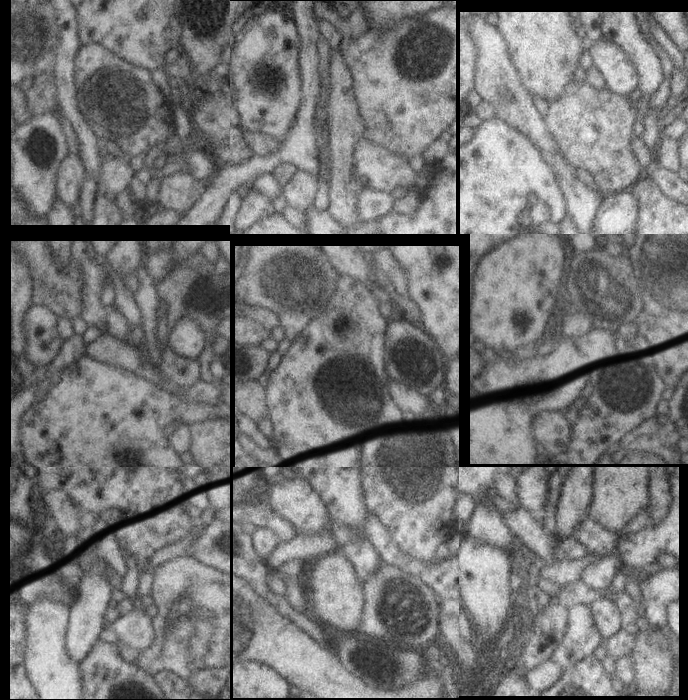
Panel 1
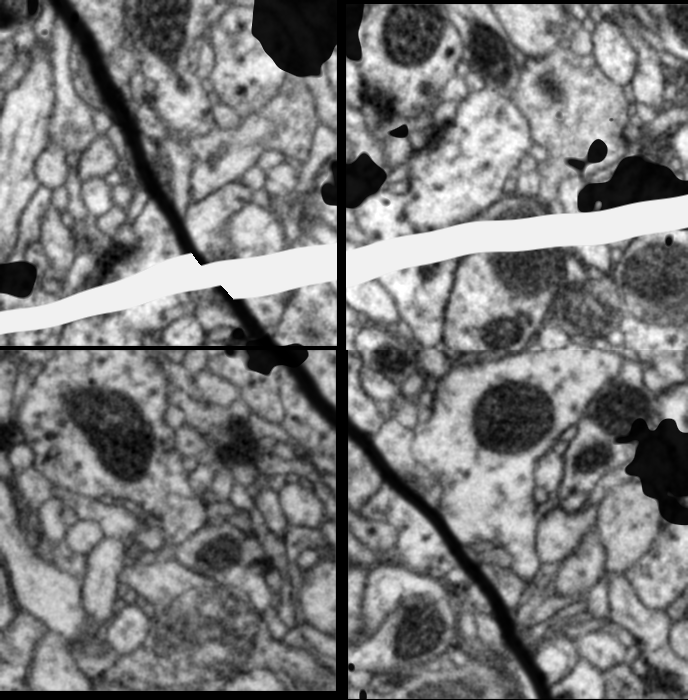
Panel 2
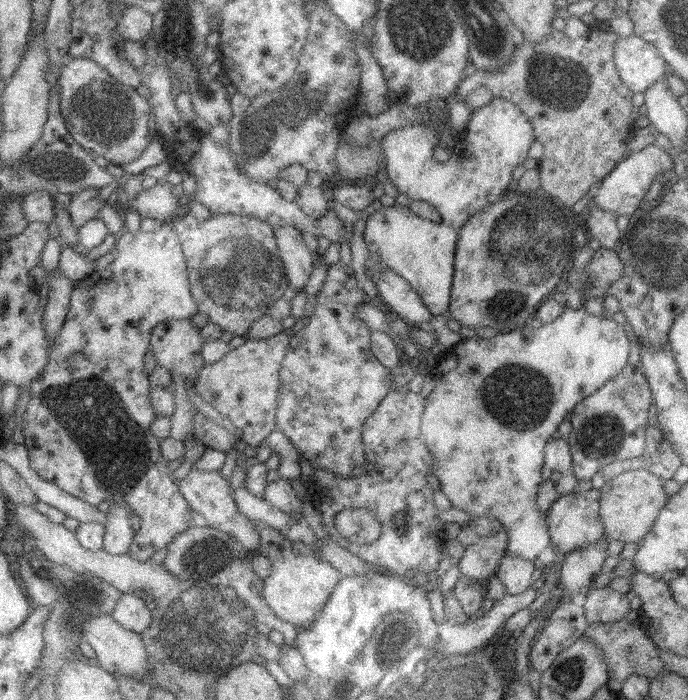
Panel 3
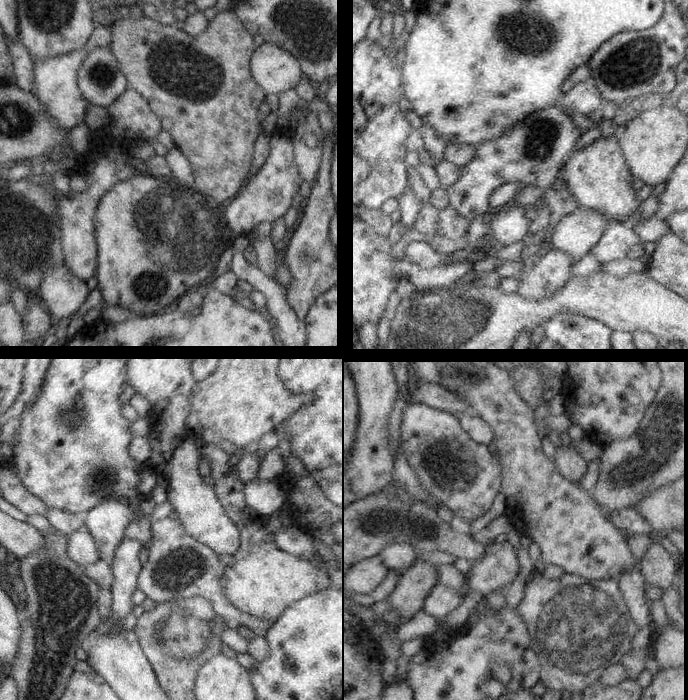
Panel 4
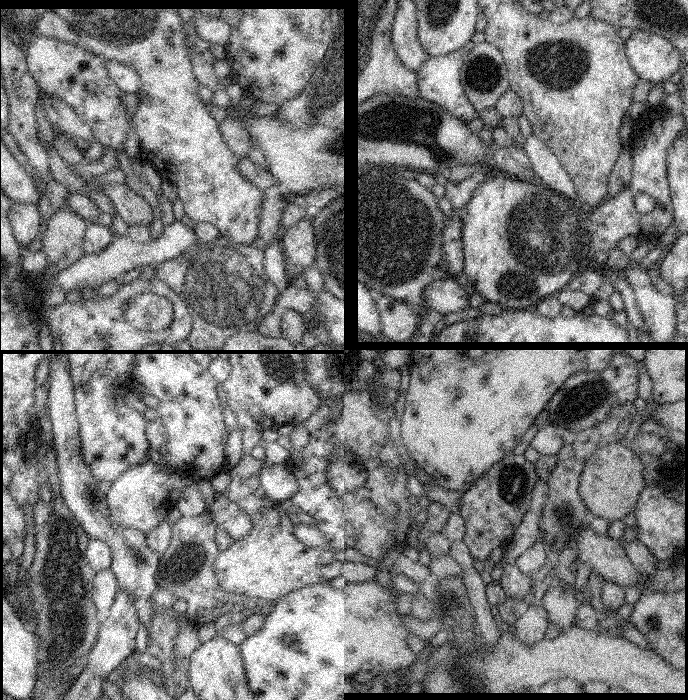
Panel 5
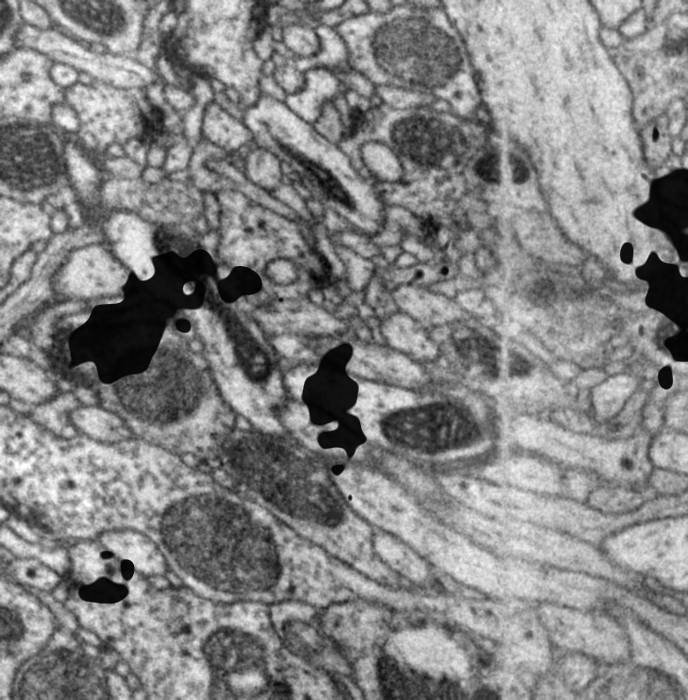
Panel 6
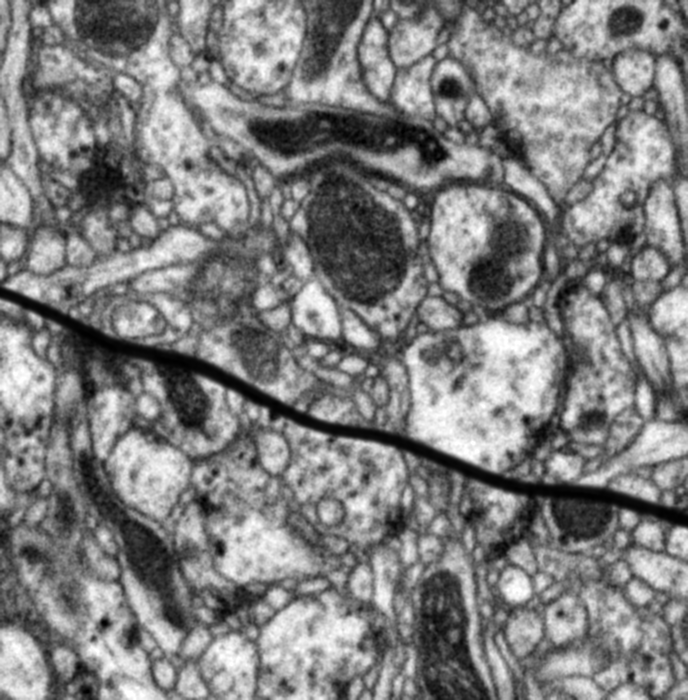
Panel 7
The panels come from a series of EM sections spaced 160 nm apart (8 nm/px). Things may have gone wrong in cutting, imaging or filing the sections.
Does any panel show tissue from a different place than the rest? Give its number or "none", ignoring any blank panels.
6

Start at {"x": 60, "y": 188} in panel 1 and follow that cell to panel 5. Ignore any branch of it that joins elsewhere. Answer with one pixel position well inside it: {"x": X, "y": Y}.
{"x": 27, "y": 218}

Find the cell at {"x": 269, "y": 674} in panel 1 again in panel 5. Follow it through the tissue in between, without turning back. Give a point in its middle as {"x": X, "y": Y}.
{"x": 217, "y": 677}

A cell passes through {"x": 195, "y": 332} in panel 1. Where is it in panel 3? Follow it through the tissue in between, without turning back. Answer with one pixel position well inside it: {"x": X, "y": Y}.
{"x": 176, "y": 344}

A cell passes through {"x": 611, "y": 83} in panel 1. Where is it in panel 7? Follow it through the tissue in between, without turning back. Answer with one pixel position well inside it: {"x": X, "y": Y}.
{"x": 634, "y": 70}

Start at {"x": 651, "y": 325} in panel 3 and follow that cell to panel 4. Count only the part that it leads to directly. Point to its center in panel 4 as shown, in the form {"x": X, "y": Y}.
{"x": 312, "y": 259}

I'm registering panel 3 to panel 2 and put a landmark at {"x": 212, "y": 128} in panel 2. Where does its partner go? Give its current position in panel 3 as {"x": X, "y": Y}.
{"x": 232, "y": 130}

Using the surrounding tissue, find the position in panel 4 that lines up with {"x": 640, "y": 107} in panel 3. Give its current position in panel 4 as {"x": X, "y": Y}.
{"x": 278, "y": 109}

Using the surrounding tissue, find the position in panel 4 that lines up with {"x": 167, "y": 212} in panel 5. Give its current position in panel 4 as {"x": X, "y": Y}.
{"x": 520, "y": 561}

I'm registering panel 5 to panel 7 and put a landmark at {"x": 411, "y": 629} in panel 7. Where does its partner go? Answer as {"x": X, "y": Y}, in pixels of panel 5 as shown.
{"x": 423, "y": 623}

